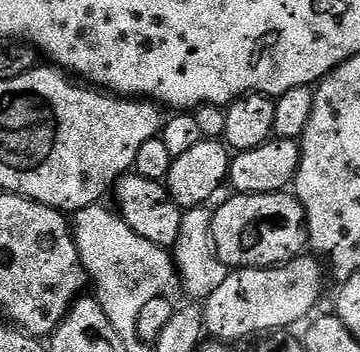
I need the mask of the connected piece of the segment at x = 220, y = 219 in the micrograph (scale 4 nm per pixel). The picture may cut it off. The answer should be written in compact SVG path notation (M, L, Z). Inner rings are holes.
M285 190L283 192L271 192L270 194L246 194L241 196L239 194L229 195L229 200L219 209L218 207L212 214L212 237L214 238L214 246L218 258L229 269L235 270L237 268L275 268L277 264L285 264L288 260L294 260L297 256L305 251L308 243L308 224L304 221L304 207L300 204L300 199L296 197L291 191Z

